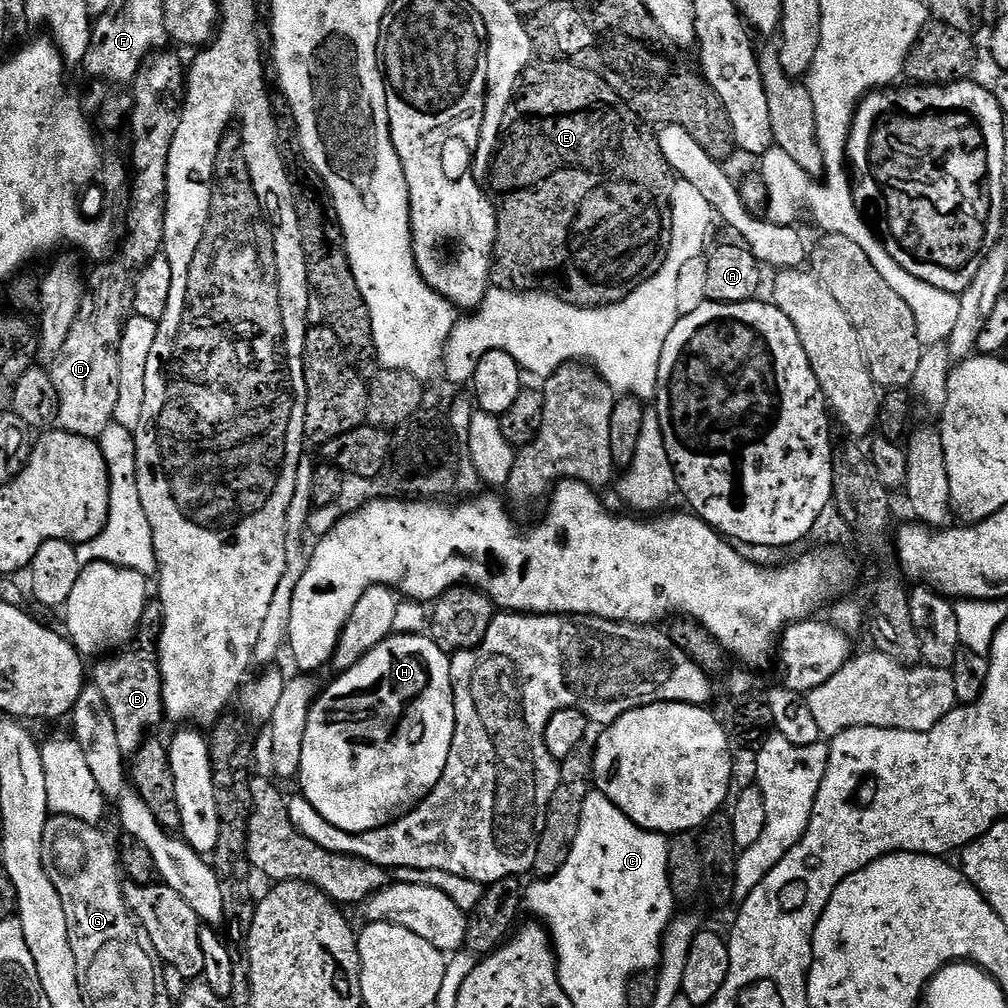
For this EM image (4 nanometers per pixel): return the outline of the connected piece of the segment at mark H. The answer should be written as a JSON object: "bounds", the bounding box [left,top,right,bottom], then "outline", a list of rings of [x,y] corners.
{"bounds":[298,634,456,832],"outline":[[[393,634],[383,640],[370,654],[363,656],[353,668],[345,668],[339,673],[340,677],[317,695],[312,704],[310,718],[306,722],[306,738],[302,746],[302,762],[298,773],[300,780],[299,791],[308,799],[310,806],[318,810],[318,814],[327,824],[332,824],[343,832],[372,832],[375,828],[382,828],[412,811],[421,800],[428,797],[429,792],[446,770],[446,762],[450,758],[450,746],[454,742],[456,729],[456,711],[454,710],[454,690],[452,689],[452,662],[449,653],[442,651],[432,641],[431,635],[397,635]]]}

